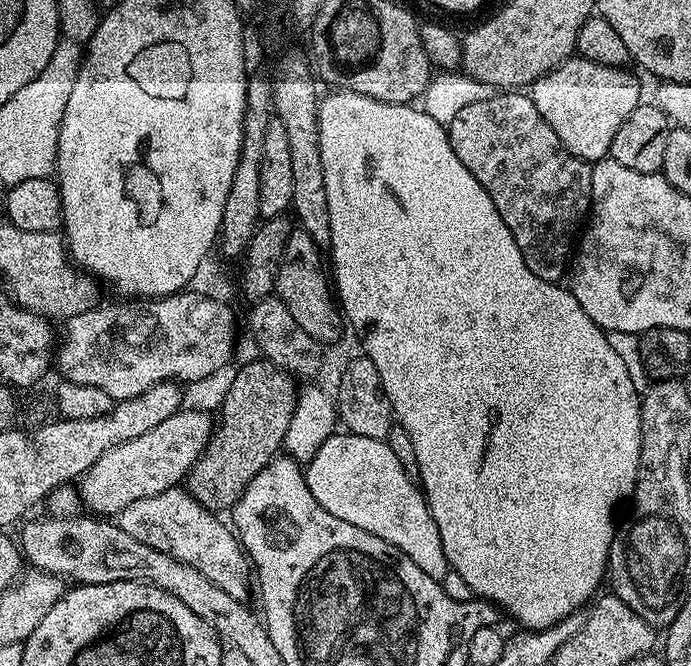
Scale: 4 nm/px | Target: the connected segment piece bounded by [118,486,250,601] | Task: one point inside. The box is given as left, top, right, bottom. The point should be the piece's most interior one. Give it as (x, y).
(174, 522)

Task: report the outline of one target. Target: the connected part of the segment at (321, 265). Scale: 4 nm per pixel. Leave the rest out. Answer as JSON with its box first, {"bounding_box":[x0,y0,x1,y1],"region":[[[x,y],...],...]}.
{"bounding_box":[275,230,342,346],"region":[[[293,230],[288,235],[286,250],[282,254],[282,266],[276,275],[275,295],[290,310],[290,315],[322,346],[329,346],[340,336],[342,312],[334,295],[333,285],[330,283],[329,273],[326,271],[326,260],[322,257],[322,250],[310,238],[310,234]]]}

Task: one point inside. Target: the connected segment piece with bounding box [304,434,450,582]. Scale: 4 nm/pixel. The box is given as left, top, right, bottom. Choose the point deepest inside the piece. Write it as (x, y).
(360, 480)

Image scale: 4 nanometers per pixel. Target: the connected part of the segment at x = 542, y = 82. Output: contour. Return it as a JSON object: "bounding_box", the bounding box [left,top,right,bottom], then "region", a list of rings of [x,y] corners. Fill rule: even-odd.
{"bounding_box":[530,58,642,162],"region":[[[569,58],[544,76],[539,76],[530,86],[530,95],[534,106],[538,106],[538,114],[550,122],[550,130],[562,138],[562,146],[566,146],[570,154],[595,162],[605,159],[611,153],[614,134],[618,134],[622,122],[626,122],[626,118],[630,118],[630,114],[634,114],[634,110],[642,103],[640,84],[635,74],[628,71],[627,67],[602,66],[598,62]]]}

